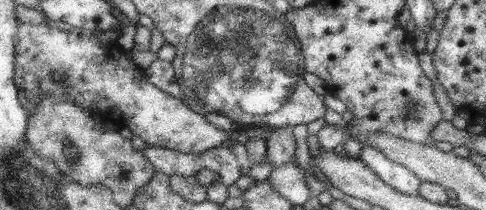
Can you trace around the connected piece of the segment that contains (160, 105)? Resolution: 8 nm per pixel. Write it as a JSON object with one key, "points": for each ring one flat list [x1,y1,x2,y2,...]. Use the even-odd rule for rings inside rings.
{"points":[[21,23,17,26,17,40,16,40,16,81,17,86,21,87,21,102,28,114,35,114,35,106,39,104,39,98,43,94,55,96,59,100,69,100,77,106,83,106,85,111,89,111,91,106,96,106,99,109,99,102,103,104,103,114,105,114,105,104,107,100,111,102,111,112,115,114,115,120,121,122,122,126,129,128,132,134,139,136,147,145,159,146,169,150,181,153,201,153,205,150,213,149,215,147,223,146,223,142,231,140,238,135,241,130,249,137,261,137,267,139,271,137,270,128,262,129,246,129,235,127,233,130,222,130,216,128,209,123,205,116,193,111,187,104,167,91,157,88,153,83,147,80,145,70,140,69,133,60,127,57,129,52,123,50,116,42,109,44,102,44,97,37,98,33,95,29,85,29,83,27,71,27,67,31,58,29,55,25,50,26,48,23,29,25],[57,72,61,74,65,81,53,80,51,74]]}

